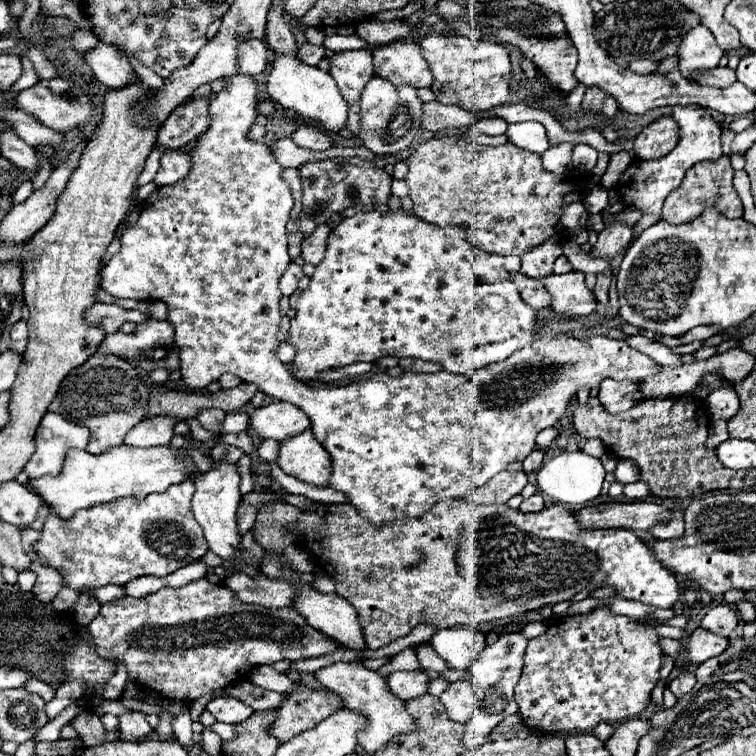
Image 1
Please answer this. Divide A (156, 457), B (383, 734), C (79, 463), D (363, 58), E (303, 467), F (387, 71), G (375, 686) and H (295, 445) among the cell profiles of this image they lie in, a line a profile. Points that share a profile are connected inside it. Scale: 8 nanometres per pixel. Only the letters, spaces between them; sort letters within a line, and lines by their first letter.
A C
B G
D
E H
F

